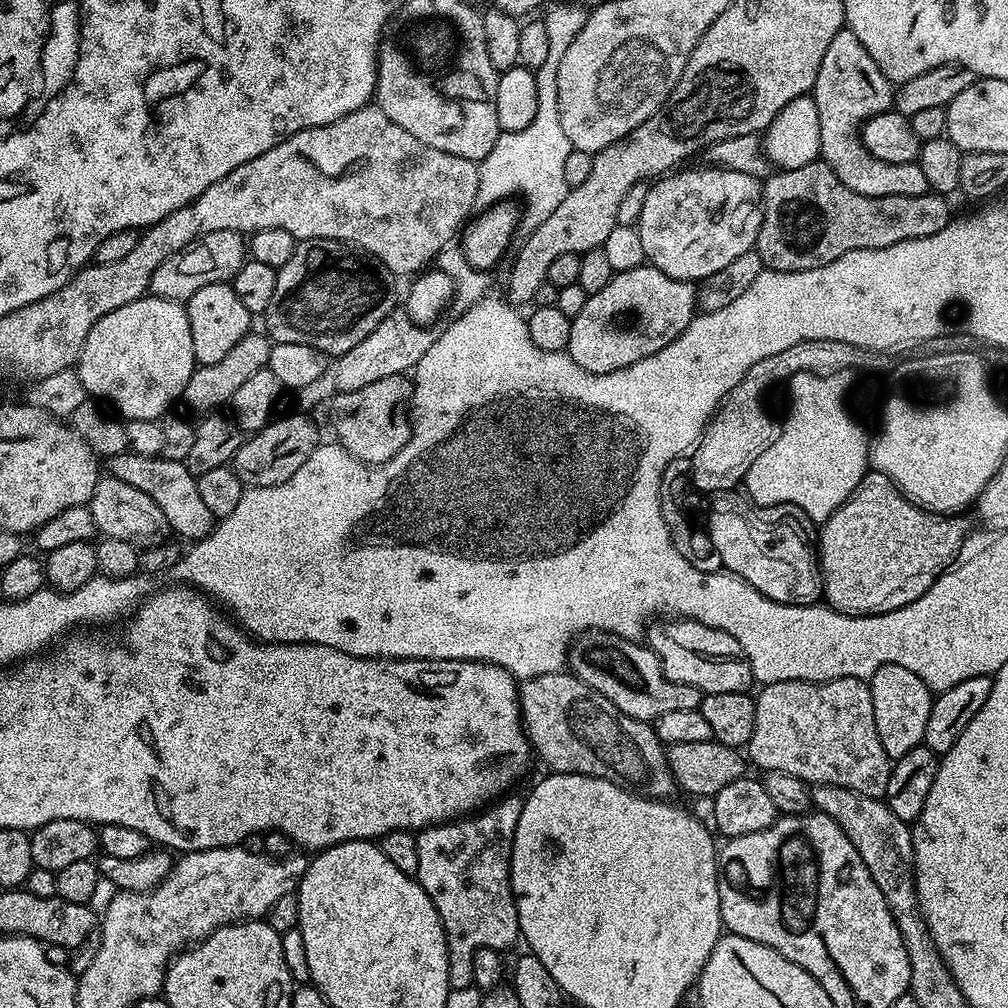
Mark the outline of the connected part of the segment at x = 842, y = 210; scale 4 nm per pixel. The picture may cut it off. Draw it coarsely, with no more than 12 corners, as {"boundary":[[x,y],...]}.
{"boundary":[[823,160],[763,181],[755,251],[801,272],[938,234],[949,197],[859,196]]}

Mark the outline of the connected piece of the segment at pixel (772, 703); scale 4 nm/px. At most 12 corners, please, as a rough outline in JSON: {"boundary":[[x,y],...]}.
{"boundary":[[868,680],[754,696],[747,759],[883,797],[893,761]]}

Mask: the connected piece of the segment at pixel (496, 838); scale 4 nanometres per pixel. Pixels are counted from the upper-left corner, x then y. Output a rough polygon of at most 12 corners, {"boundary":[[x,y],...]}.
{"boundary":[[523,799],[416,832],[415,879],[473,987],[491,924],[518,922],[512,847]]}

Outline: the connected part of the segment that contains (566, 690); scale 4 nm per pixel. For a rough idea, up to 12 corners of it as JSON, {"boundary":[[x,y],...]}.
{"boundary":[[561,670],[523,681],[531,751],[553,773],[677,791],[649,721]]}

